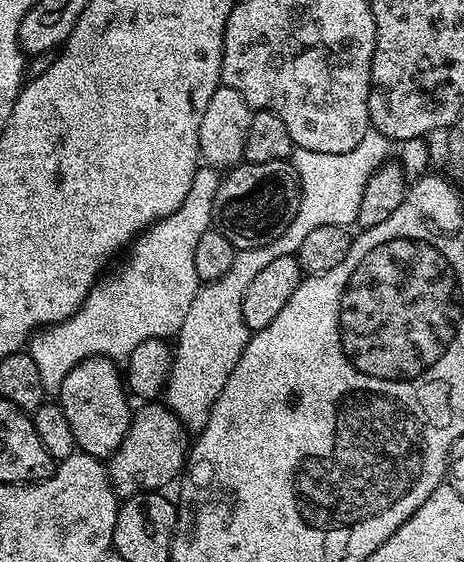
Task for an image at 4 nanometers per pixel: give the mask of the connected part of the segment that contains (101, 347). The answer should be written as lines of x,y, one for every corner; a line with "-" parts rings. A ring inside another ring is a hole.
214,167
196,169
181,207
143,230
134,244
135,254
119,278
108,285
96,284
73,316
60,325
38,330
30,338
29,352
33,363
37,363
37,371
41,371
41,383
48,395
58,394
69,371
85,359
125,359
145,339
171,339
178,334
201,284
193,255
197,255
201,235
212,228
211,212
220,180
220,170

